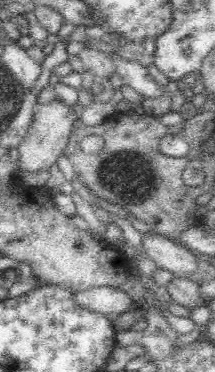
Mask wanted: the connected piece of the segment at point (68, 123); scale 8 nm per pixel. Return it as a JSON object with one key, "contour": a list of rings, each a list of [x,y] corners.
{"contour":[[[55,100],[50,104],[37,105],[36,107],[38,110],[34,112],[32,124],[24,140],[17,147],[19,151],[19,159],[16,162],[18,171],[29,173],[49,171],[52,165],[58,161],[62,152],[66,150],[70,139],[71,127],[73,127],[73,120],[75,119],[71,106]]]}

